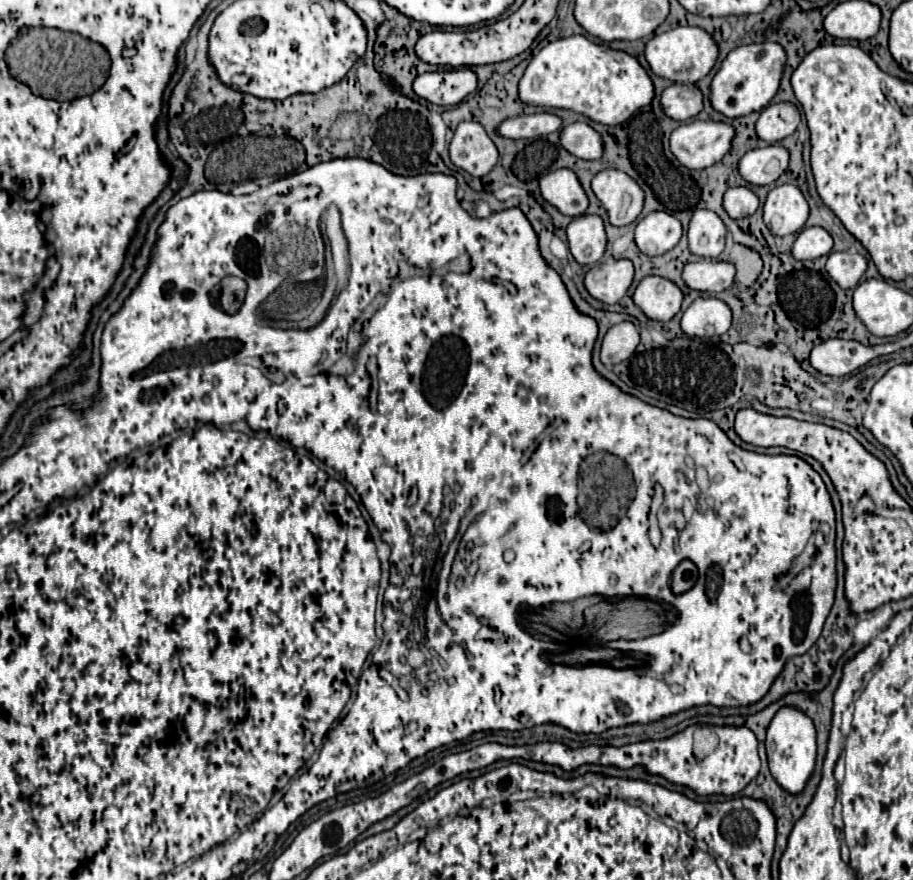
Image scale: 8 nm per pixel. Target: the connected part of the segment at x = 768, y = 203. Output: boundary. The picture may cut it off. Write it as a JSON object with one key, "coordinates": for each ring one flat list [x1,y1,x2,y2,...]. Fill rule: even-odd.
{"coordinates":[[783,184,769,190,763,204,763,222,771,230,771,234,795,234,803,228,807,216,809,206,797,186]]}

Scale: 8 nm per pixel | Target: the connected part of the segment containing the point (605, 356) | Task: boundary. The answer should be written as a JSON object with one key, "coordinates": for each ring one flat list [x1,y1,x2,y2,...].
{"coordinates":[[621,322,609,328,601,344,601,362,605,366,615,366,633,354,639,342,639,332,631,322]]}

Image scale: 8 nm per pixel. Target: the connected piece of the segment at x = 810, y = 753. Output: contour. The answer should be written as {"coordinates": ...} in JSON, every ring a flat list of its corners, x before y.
{"coordinates":[[781,708,775,718,771,720,771,726,767,730,767,756,769,766,775,782,789,794,797,796,805,790,809,778,815,770,815,758,817,758,817,744,815,744,815,726,811,718,807,718,797,708]]}

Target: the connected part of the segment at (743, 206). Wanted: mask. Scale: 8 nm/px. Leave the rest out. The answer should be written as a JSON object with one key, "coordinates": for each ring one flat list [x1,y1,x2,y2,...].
{"coordinates":[[747,186,729,188,723,194,723,208,729,214,729,218,751,216,757,210,757,206,759,206,759,200]]}

